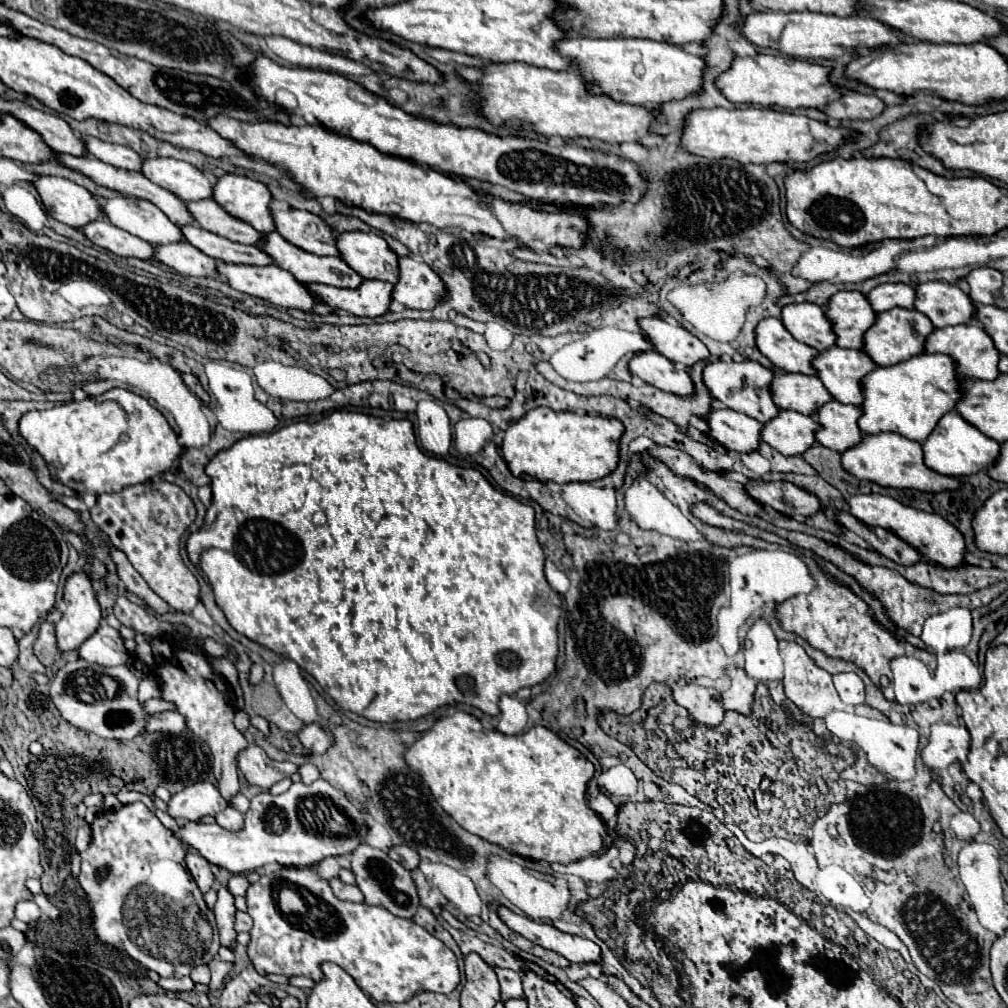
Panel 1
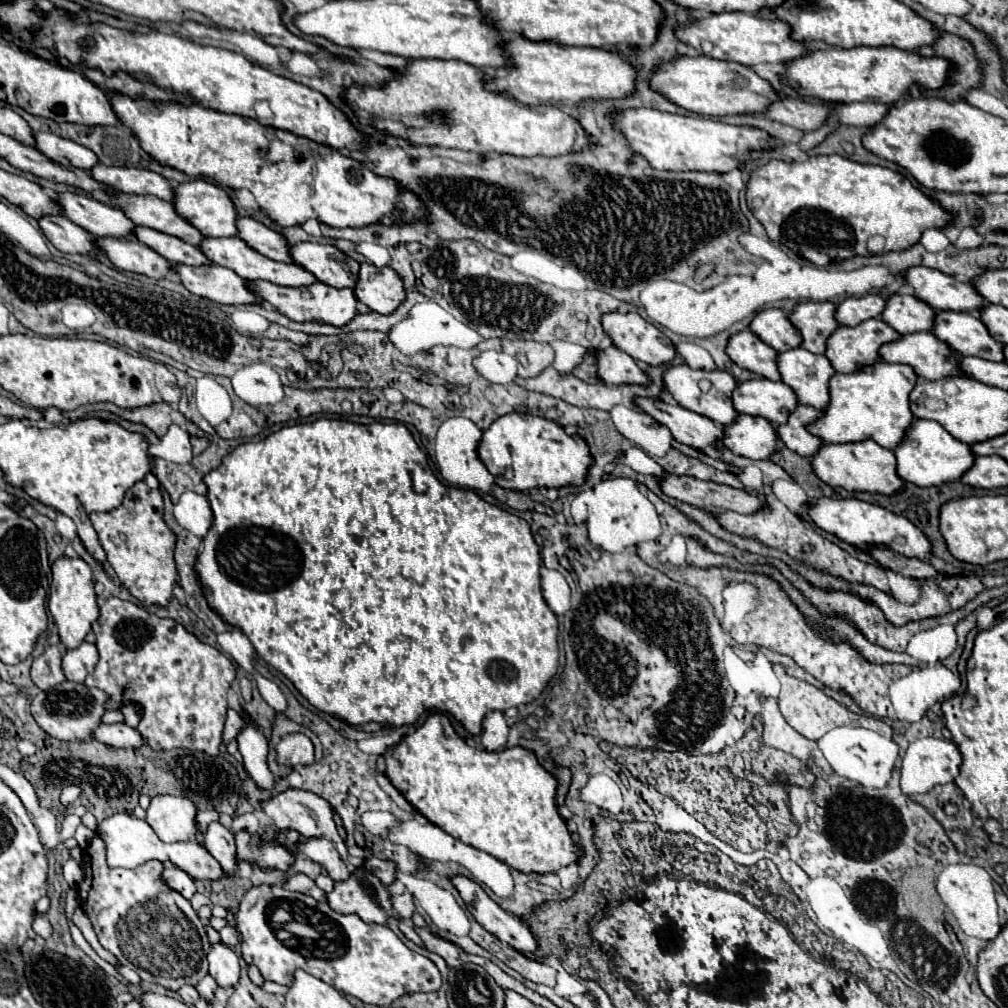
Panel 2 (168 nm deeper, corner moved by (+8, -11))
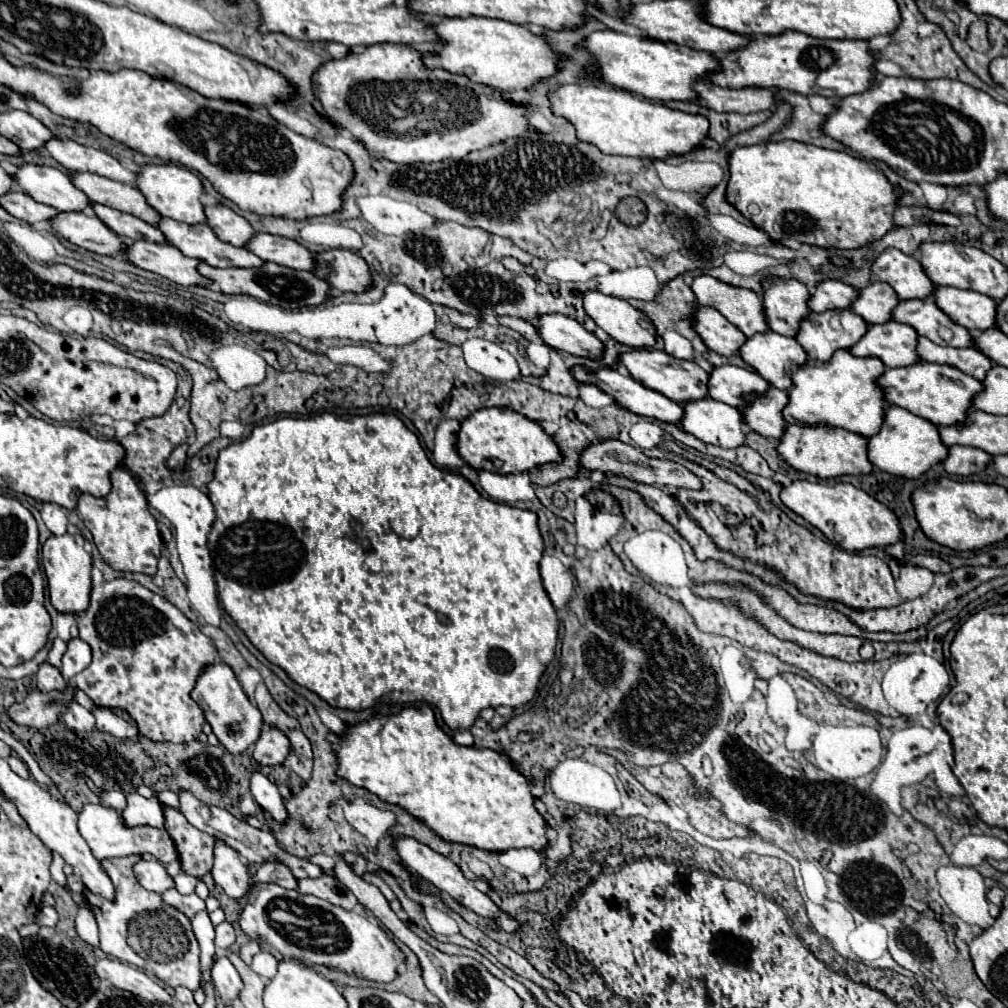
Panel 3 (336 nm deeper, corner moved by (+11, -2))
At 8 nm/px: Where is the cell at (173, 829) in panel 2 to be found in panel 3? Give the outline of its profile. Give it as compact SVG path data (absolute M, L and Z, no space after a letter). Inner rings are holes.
M136 791L126 795L126 807L122 809L120 817L124 827L136 827L136 825L162 827L164 825L164 813L158 799L156 797L146 799Z

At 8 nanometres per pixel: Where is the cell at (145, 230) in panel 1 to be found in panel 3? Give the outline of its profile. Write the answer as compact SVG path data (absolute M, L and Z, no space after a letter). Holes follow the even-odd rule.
M22 163L12 175L16 185L34 201L50 205L58 211L84 211L90 207L88 197L76 189L68 175L54 167Z

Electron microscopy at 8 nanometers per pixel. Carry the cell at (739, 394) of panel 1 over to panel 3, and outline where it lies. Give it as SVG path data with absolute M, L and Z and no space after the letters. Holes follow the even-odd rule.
M632 349L628 353L618 355L618 363L622 363L630 377L634 377L636 381L640 381L642 385L646 385L648 389L666 395L668 399L682 403L682 401L694 401L694 399L704 399L708 393L708 377L710 373L704 371L702 367L698 367L692 361L682 361L682 359L674 359L672 355L658 351L658 349Z

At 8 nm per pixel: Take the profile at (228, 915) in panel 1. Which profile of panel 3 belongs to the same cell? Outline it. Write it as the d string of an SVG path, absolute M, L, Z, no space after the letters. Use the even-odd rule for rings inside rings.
M224 955L216 957L214 967L212 967L212 979L214 979L220 999L228 1007L232 1007L238 1001L238 995L242 991L242 979L240 979L238 971L234 969L234 965L228 961L228 957L224 957Z

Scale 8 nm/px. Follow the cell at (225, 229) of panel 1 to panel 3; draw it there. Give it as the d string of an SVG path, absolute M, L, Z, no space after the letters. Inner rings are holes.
M88 171L72 173L72 185L84 191L84 195L88 195L88 199L94 203L116 207L118 211L130 213L150 225L158 225L160 215L146 203L144 195L134 185L128 187L126 183L112 181Z

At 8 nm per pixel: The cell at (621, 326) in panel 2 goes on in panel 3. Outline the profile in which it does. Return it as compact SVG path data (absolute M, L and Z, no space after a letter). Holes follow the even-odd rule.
M586 291L584 311L612 339L628 347L654 347L656 343L656 329L650 319L624 299L600 291Z

